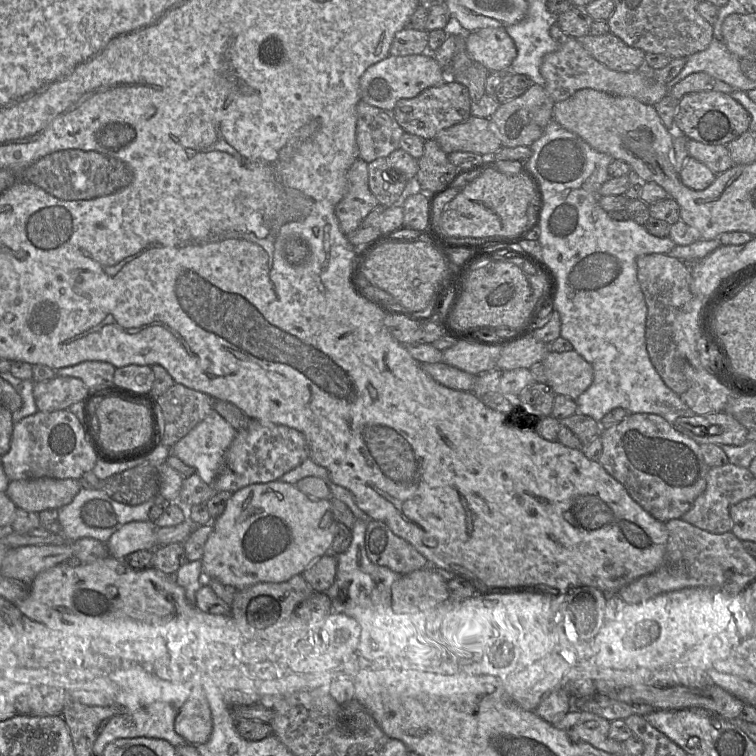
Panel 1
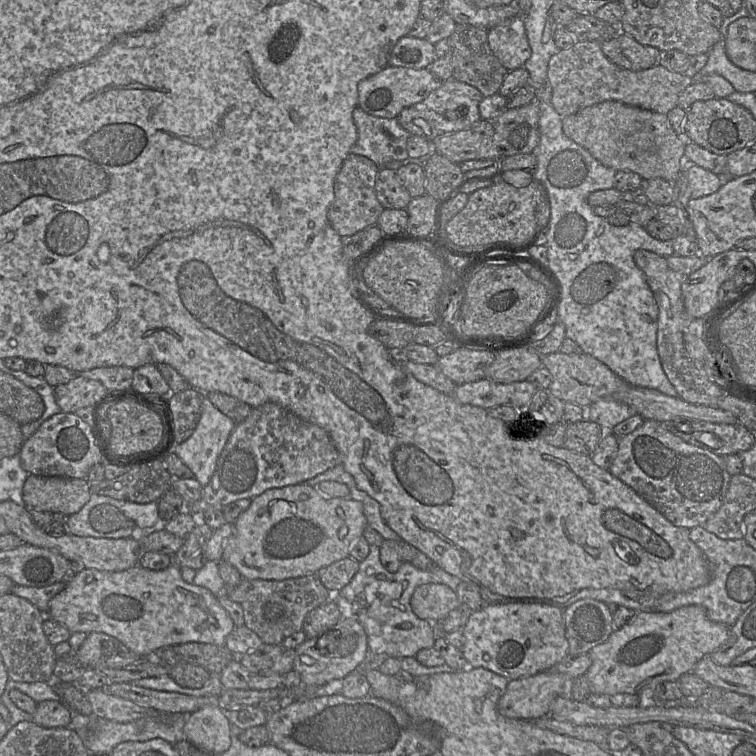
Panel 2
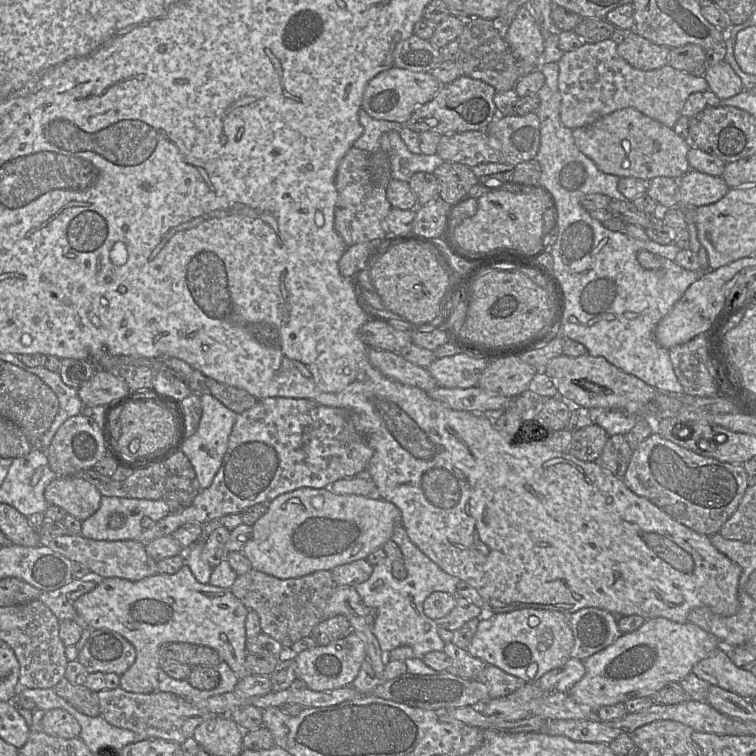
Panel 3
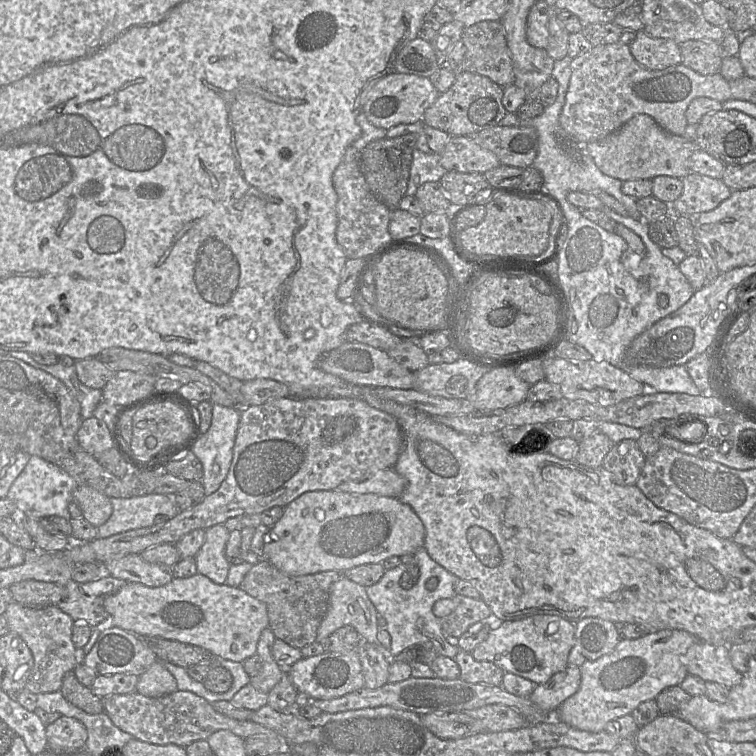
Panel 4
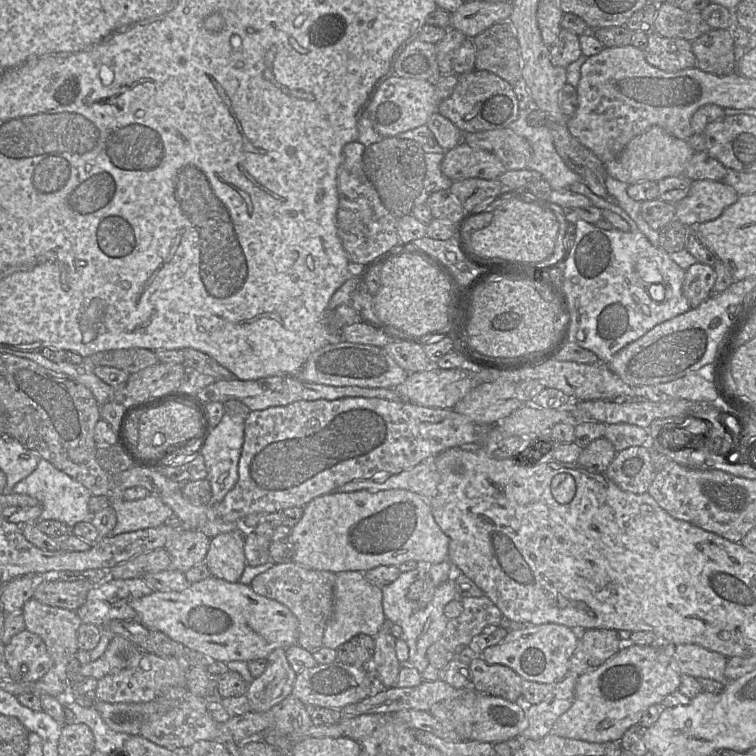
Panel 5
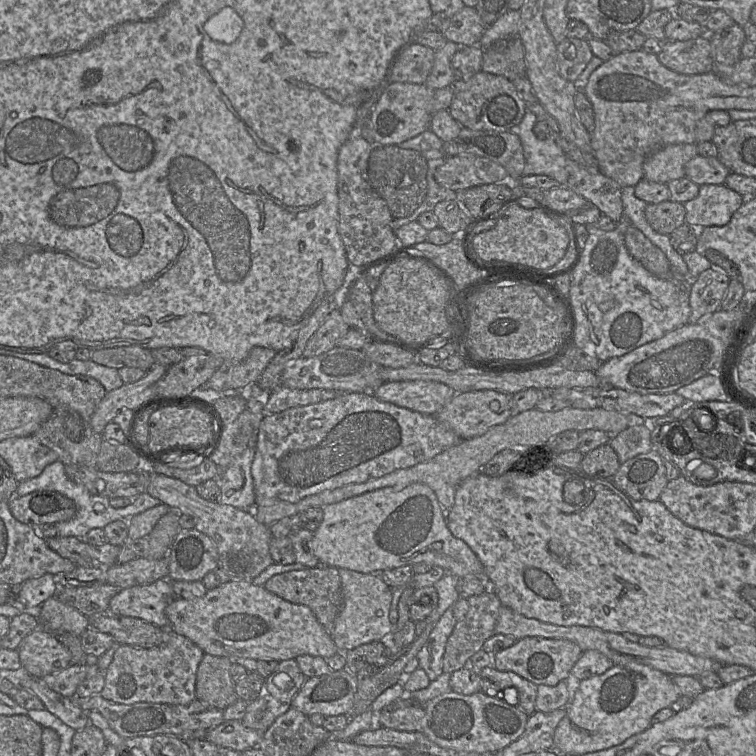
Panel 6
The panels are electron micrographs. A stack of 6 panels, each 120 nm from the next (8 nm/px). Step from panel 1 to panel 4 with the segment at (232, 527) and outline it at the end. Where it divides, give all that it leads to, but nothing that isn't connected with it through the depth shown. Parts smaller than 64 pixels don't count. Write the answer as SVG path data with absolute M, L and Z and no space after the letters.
M334 490L305 492L284 507L282 517L268 532L262 548L266 559L280 571L294 576L382 563L392 556L413 555L424 547L423 522L398 498L373 493Z

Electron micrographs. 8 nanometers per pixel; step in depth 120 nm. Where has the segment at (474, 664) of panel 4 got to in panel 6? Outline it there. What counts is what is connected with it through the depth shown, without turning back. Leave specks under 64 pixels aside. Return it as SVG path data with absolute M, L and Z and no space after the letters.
M494 667L480 670L482 690L490 696L519 707L528 716L536 711L537 685L512 671L499 671Z

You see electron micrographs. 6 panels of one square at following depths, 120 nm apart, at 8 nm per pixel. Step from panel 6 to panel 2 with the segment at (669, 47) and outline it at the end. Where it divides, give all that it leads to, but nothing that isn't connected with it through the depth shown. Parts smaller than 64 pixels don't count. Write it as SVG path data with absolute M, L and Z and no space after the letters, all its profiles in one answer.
M619 32L615 38L601 41L605 56L617 66L630 71L641 71L658 64L660 50L642 45L632 36Z

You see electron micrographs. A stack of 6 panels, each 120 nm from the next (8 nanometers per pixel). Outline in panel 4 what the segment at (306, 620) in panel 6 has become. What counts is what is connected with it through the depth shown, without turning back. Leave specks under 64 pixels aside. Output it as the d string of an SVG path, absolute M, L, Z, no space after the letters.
M202 574L173 578L159 587L127 582L104 600L112 625L139 637L153 636L200 646L216 657L243 663L257 653L262 631L269 627L266 605L239 587L216 584Z

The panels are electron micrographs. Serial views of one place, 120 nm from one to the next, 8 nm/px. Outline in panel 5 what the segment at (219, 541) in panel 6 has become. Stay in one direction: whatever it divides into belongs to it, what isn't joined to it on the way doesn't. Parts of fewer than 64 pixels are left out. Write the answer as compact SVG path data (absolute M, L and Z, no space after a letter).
M181 491L159 496L186 528L201 531L210 539L221 533L242 530L240 522L225 522L220 519L213 510L213 504L192 504Z

